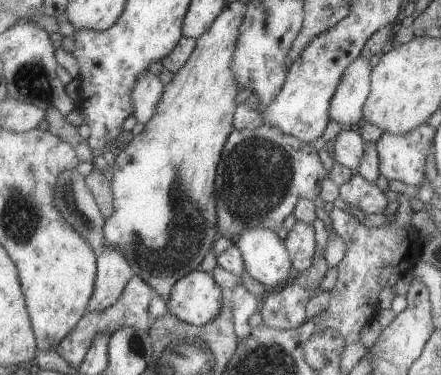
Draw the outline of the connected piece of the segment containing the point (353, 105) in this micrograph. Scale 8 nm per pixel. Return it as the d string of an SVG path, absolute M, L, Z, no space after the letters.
M356 57L347 67L329 104L329 117L343 130L350 129L363 118L363 106L371 91L374 61Z

